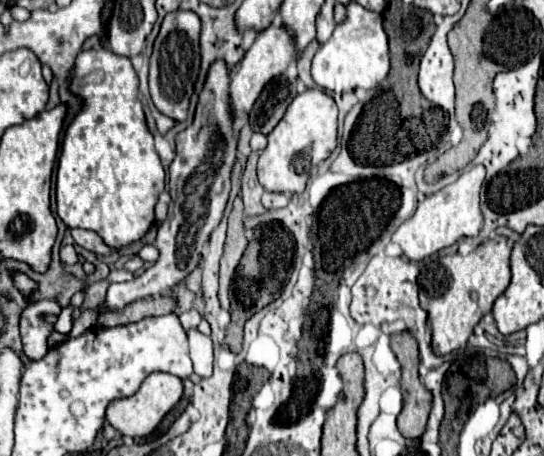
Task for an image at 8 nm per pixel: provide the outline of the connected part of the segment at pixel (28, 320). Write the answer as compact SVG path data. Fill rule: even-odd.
M38 299L30 301L20 315L20 335L24 343L24 353L34 361L42 359L48 351L46 339L52 331L52 325L46 325L42 321L42 315L46 313L60 313L60 305L52 299Z

